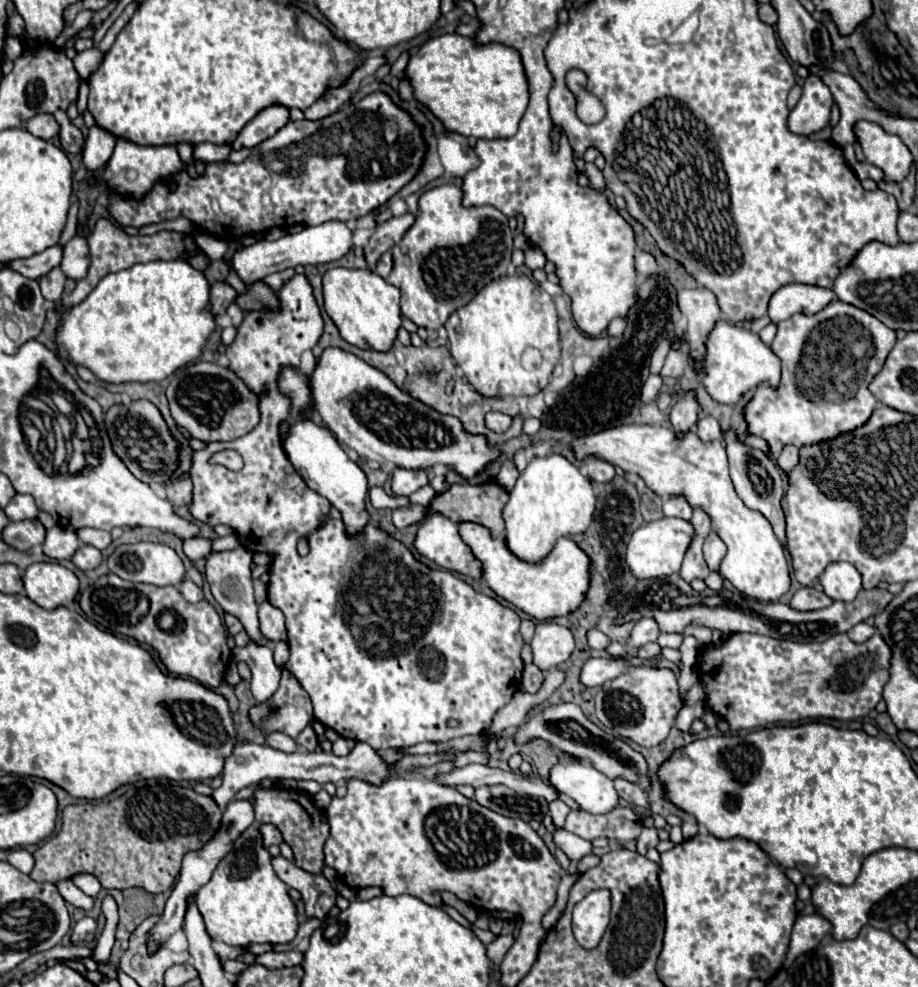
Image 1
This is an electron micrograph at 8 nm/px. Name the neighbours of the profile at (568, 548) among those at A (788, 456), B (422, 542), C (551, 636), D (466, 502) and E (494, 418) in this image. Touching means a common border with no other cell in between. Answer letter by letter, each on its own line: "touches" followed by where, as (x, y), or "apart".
A: apart
B: touches (470, 550)
C: touches (544, 620)
D: touches (478, 523)
E: apart

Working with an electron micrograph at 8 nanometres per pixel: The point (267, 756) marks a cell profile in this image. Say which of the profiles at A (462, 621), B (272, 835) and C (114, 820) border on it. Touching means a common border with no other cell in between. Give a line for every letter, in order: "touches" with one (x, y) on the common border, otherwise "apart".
A: touches (367, 743)
B: apart
C: touches (217, 803)

